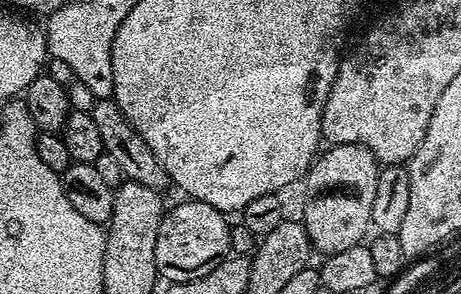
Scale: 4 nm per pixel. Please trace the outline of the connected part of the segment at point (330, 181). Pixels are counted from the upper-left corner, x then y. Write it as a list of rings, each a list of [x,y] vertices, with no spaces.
[[[338,143],[327,149],[321,150],[308,168],[306,184],[309,199],[302,214],[302,222],[313,248],[319,254],[321,251],[324,257],[365,242],[372,227],[374,189],[378,189],[380,176],[380,167],[370,149],[349,143]]]

